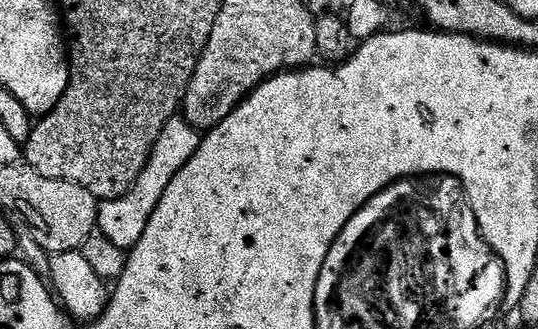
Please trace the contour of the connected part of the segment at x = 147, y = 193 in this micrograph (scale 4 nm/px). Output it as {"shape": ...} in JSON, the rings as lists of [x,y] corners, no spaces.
{"shape":[[[182,118],[170,119],[165,129],[161,129],[161,137],[157,137],[145,169],[139,174],[135,184],[127,190],[127,194],[121,199],[100,202],[97,227],[105,233],[105,237],[109,237],[109,241],[113,241],[113,245],[130,249],[137,245],[137,241],[141,241],[141,233],[145,233],[145,225],[149,225],[149,217],[153,217],[153,209],[157,209],[161,197],[165,197],[165,189],[169,189],[169,181],[173,181],[173,177],[177,177],[177,173],[185,169],[193,153],[197,153],[200,138],[200,132]]]}

